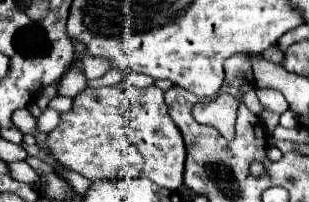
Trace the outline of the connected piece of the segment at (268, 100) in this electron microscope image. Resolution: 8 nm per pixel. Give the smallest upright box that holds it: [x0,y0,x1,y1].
[256,88,288,114]

